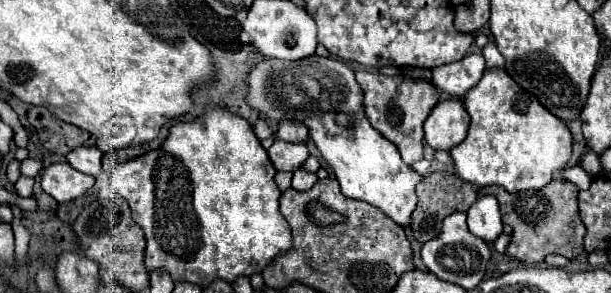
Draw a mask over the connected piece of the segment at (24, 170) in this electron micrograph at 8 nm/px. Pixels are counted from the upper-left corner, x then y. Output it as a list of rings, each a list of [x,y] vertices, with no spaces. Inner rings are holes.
[[[27,158],[27,160],[21,162],[21,174],[23,174],[23,176],[35,178],[35,176],[41,172],[41,168],[43,168],[43,162],[37,160],[37,158]]]

